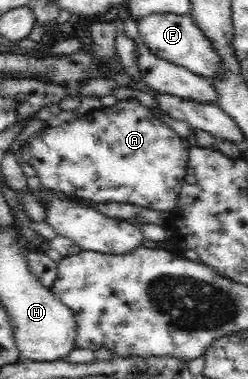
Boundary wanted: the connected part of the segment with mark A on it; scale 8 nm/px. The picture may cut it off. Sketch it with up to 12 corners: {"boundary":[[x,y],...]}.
{"boundary":[[134,98],[32,135],[44,189],[170,214],[191,147]]}

